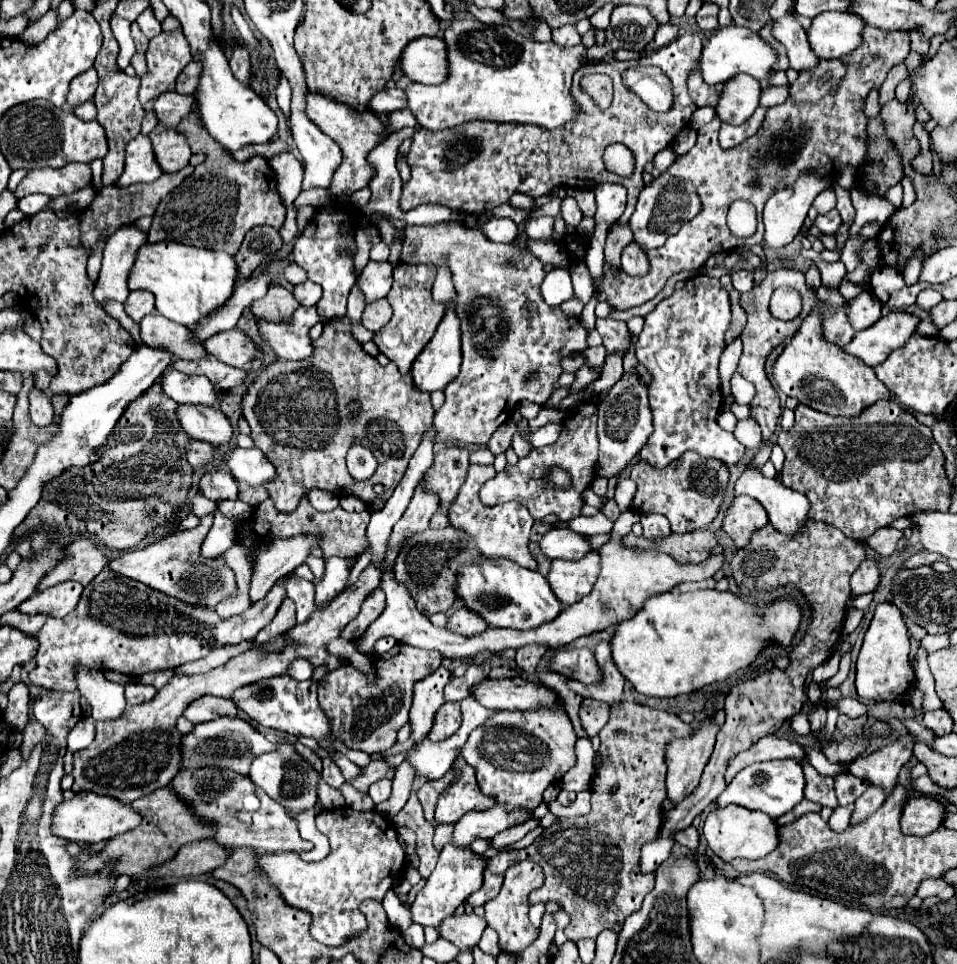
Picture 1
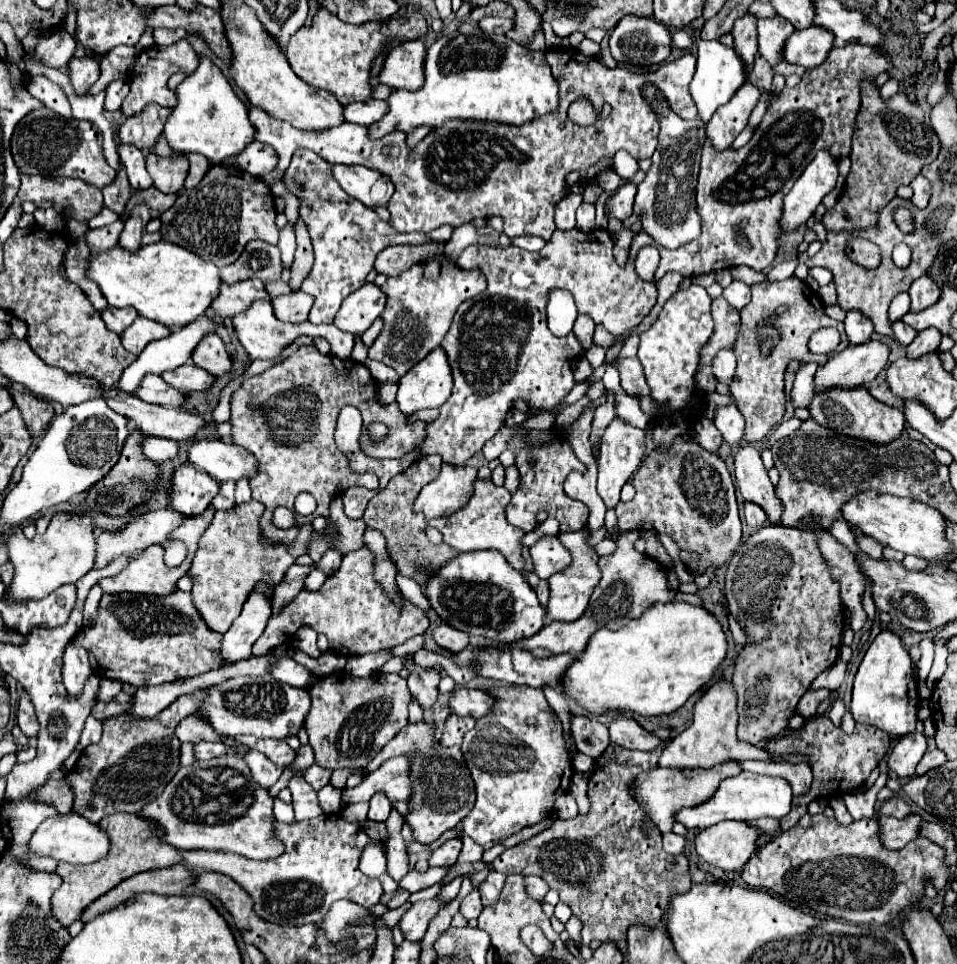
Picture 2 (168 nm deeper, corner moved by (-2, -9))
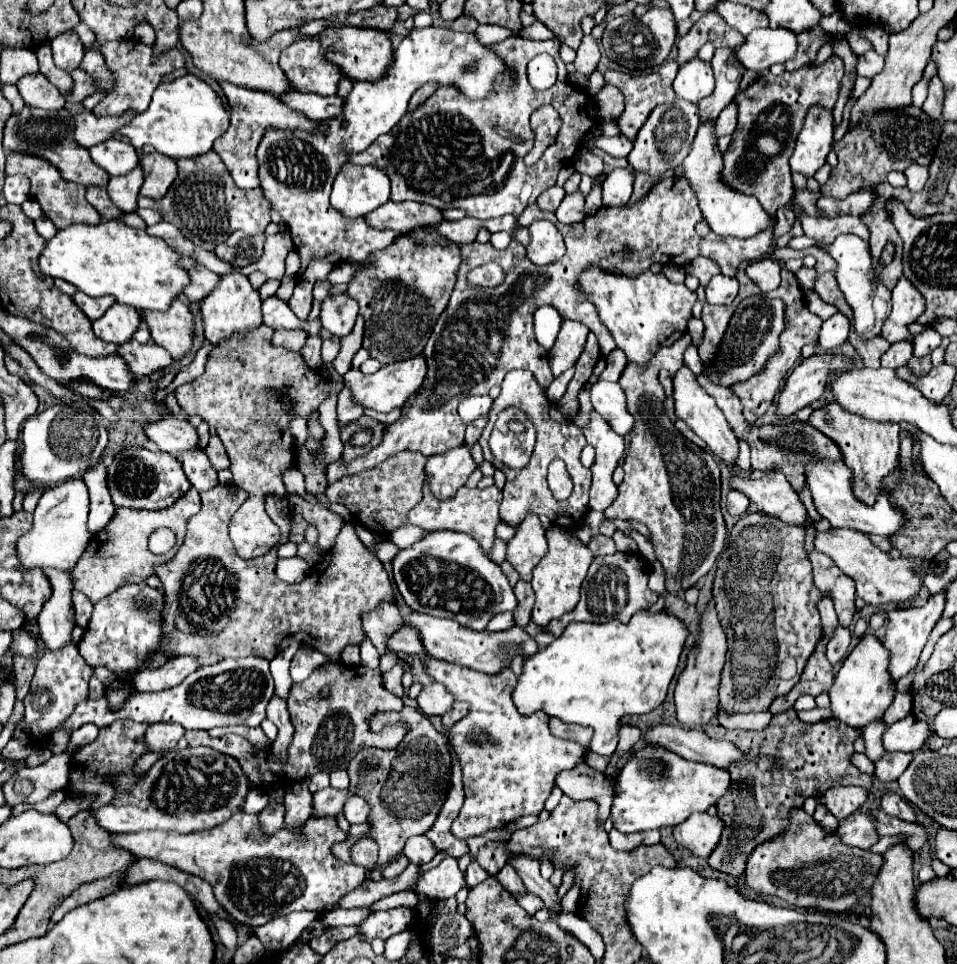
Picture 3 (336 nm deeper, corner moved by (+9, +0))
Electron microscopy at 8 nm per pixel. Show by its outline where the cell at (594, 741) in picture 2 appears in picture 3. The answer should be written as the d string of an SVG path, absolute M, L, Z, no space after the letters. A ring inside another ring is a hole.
M552 718L548 722L548 726L550 726L550 732L556 738L578 742L584 748L588 748L588 744L590 744L590 738L592 738L592 730L590 728L584 728L584 726L578 726L578 724L566 724L566 722L556 720L556 718Z

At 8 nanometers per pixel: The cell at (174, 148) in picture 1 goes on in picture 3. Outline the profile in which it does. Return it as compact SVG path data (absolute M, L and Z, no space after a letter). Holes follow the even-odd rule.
M152 152L142 156L140 166L144 170L144 184L140 188L140 196L152 200L162 198L176 178L176 162L158 152Z

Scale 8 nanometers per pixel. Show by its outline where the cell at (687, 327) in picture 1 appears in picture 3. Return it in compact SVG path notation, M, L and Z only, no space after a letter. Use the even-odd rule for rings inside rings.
M594 264L584 268L584 274L578 276L578 288L582 292L580 300L590 300L594 304L600 322L612 334L616 346L638 366L648 364L658 348L672 346L686 332L686 322L698 298L696 292L688 290L684 284L670 282L662 272L652 274L646 270L636 278L628 278Z

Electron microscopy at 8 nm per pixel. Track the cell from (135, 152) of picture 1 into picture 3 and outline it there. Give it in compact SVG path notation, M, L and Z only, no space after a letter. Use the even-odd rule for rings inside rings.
M108 138L100 144L94 144L92 148L88 148L88 152L90 152L90 158L100 168L104 168L110 176L130 172L138 164L136 150L118 138Z

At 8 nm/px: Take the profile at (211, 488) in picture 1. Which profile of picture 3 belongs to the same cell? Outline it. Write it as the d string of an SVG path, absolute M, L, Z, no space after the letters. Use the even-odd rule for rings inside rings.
M126 446L118 452L108 466L108 490L114 508L134 508L134 510L162 510L168 508L190 488L190 482L182 470L176 456L164 454L160 450L152 452L148 448Z

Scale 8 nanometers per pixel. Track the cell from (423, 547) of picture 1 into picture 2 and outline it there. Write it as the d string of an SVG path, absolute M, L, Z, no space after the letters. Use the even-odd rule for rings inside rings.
M431 455L431 457L423 457L423 459L415 461L403 473L393 477L389 481L389 485L369 501L365 515L363 515L363 521L367 523L367 527L383 531L383 535L387 537L387 549L389 549L389 555L395 561L399 573L403 577L417 581L421 587L427 585L427 579L431 579L447 561L451 561L451 557L457 557L455 549L451 549L447 543L433 545L425 535L423 515L413 513L415 497L419 495L423 485L427 485L429 481L433 481L439 475L441 465L443 465L443 459L439 455Z

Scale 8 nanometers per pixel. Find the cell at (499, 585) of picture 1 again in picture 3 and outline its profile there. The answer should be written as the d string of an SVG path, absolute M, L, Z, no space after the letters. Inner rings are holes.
M426 532L422 540L394 556L392 572L398 592L412 610L456 620L466 628L484 630L492 616L516 608L516 596L500 566L486 558L472 536L462 532Z

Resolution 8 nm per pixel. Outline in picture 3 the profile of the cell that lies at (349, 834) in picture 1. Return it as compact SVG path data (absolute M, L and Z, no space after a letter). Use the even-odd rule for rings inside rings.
M238 812L232 820L224 820L224 824L218 824L216 828L192 834L160 830L112 834L112 844L134 856L158 860L208 880L218 904L234 922L248 928L258 928L268 920L294 910L328 910L366 878L364 868L346 864L330 852L334 842L346 838L334 818L308 818L300 834L282 828L272 838L264 838L258 830L260 824L256 814Z

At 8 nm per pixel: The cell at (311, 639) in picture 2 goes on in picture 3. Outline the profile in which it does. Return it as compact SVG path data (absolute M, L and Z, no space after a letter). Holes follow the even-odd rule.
M300 648L294 658L292 658L292 664L290 664L290 674L292 674L292 680L294 682L302 682L306 680L320 664L328 662L324 654L320 652L306 652L304 648Z

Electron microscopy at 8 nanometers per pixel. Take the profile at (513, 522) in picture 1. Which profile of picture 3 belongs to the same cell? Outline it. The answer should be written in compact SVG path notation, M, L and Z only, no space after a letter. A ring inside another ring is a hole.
M462 486L454 498L450 500L438 500L430 488L422 490L424 496L422 500L408 512L408 522L414 526L420 526L424 530L454 530L454 532L464 532L470 534L474 540L478 540L478 544L482 546L484 552L492 550L492 542L494 542L494 530L500 522L498 516L498 506L502 500L502 490L498 490L496 486L478 490L478 488L466 488Z

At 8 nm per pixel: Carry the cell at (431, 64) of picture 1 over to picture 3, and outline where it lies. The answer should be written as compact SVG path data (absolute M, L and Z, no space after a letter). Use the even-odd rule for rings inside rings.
M342 26L334 30L324 30L318 34L320 46L326 52L326 60L330 64L338 64L336 68L350 80L378 80L382 72L392 62L392 44L386 32L372 30L372 28L352 28Z

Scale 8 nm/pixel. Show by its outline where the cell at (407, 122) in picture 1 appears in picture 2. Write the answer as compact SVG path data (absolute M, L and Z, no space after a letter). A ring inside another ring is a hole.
M549 49L547 61L559 81L561 105L553 115L539 117L521 127L491 121L447 121L439 129L433 129L411 151L405 147L407 134L402 131L389 133L379 141L367 137L367 125L355 123L343 123L323 133L311 133L295 129L285 121L277 121L259 107L251 107L249 119L257 129L255 139L271 145L279 153L277 171L263 177L263 181L273 185L281 177L281 171L287 169L293 151L305 147L329 163L365 165L391 175L395 181L395 193L387 203L387 209L389 213L393 209L389 223L393 229L399 229L399 233L427 233L439 225L459 227L475 217L489 219L501 215L505 219L505 235L512 238L525 233L549 241L555 231L553 209L567 195L567 173L587 171L601 159L615 157L619 149L625 149L635 159L651 159L655 153L659 123L651 107L639 97L643 83L655 83L663 95L667 95L671 109L681 119L697 117L695 101L691 101L689 93L697 59L693 53L683 53L677 59L665 61L651 73L631 73L619 67L609 69L595 61L595 57L587 57L577 49ZM579 95L589 97L597 109L601 109L603 103L609 103L613 107L611 115L591 127L573 125L567 119L567 110L569 103Z

